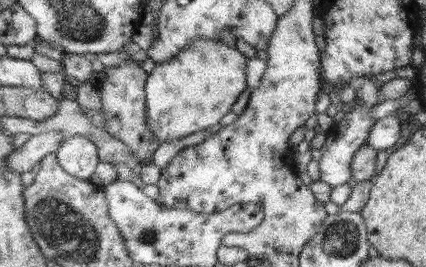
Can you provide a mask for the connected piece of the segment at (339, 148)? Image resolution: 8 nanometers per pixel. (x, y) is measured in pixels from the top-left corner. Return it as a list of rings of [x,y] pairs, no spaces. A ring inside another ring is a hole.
[[[351,77],[348,86],[355,89],[357,97],[354,100],[354,106],[346,113],[343,120],[338,124],[326,123],[326,141],[321,149],[322,157],[319,161],[320,180],[329,183],[332,188],[347,184],[347,181],[353,177],[351,174],[351,161],[353,153],[359,150],[370,137],[373,124],[376,119],[373,118],[372,110],[384,101],[380,85],[372,81],[372,77]]]

